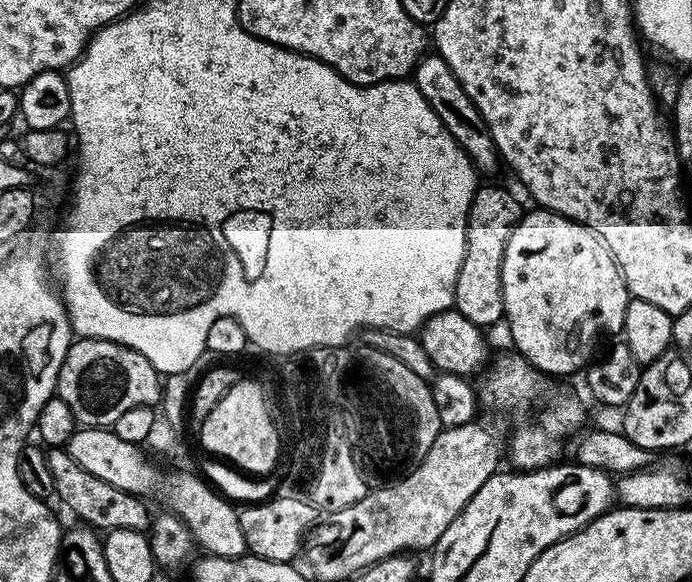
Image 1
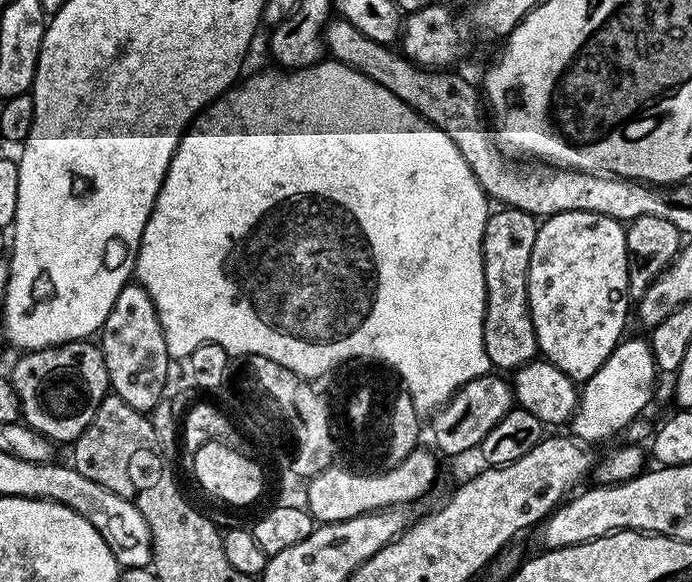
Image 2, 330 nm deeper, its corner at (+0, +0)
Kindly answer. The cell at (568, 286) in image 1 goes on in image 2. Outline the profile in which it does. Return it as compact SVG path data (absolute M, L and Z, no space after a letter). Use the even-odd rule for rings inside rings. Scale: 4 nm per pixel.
M559 212L547 217L537 227L534 250L530 250L528 305L539 355L558 366L558 370L574 381L590 379L610 358L611 352L625 335L624 323L628 316L630 320L625 225L593 212Z

